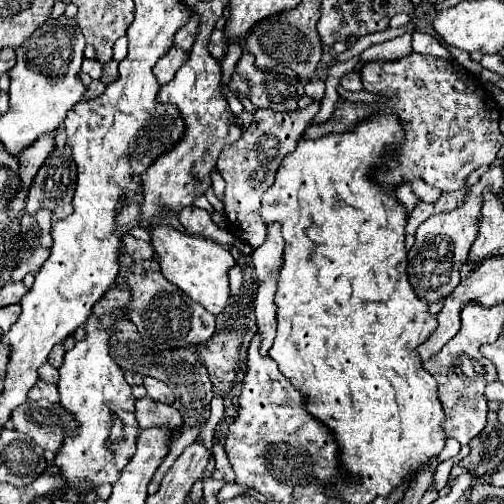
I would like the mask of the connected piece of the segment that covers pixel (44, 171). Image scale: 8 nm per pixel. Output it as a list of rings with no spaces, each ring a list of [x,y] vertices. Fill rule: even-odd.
[[[70,148],[52,150],[28,190],[26,212],[36,214],[40,208],[72,202],[76,190],[76,166],[70,158]]]

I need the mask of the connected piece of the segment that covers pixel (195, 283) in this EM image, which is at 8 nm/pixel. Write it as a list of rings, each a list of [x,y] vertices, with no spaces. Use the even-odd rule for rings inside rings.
[[[152,226],[150,234],[152,234],[152,246],[160,258],[162,274],[180,290],[184,290],[194,302],[210,310],[210,314],[218,316],[220,312],[224,312],[230,298],[228,272],[230,268],[236,266],[236,258],[214,240],[202,236],[190,236],[170,226]]]

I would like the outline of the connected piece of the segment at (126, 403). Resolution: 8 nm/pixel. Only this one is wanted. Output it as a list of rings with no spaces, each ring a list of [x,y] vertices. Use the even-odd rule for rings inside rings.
[[[122,254],[120,258],[120,272],[116,276],[116,282],[108,292],[98,300],[98,304],[92,308],[92,314],[84,326],[86,338],[78,340],[72,350],[64,354],[64,362],[58,368],[60,380],[58,380],[58,392],[60,392],[60,406],[76,414],[80,430],[78,436],[66,438],[62,450],[54,458],[54,464],[60,468],[60,474],[66,480],[68,486],[76,486],[78,492],[82,490],[84,482],[88,482],[90,490],[102,482],[114,484],[122,472],[122,468],[128,464],[128,458],[134,456],[136,450],[136,436],[138,436],[138,422],[134,418],[134,402],[132,386],[126,382],[122,368],[114,362],[110,356],[110,340],[118,332],[114,326],[102,328],[102,316],[110,316],[116,320],[128,318],[128,304],[132,300],[132,292],[126,284],[126,270],[134,264],[130,254]],[[114,416],[122,418],[124,422],[124,440],[116,442],[114,446],[108,446],[108,432],[112,428]]]

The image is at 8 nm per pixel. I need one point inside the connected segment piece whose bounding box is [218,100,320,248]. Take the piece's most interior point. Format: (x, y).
(248, 168)

